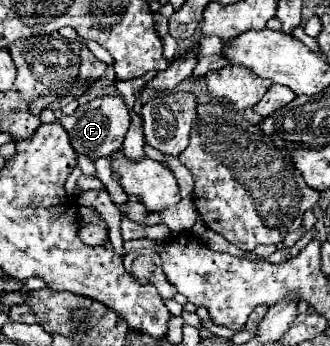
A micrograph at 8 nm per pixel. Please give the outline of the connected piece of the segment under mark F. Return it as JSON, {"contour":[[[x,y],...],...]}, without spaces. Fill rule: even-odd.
{"contour":[[[106,95],[106,97],[96,97],[90,103],[80,105],[72,115],[62,115],[60,123],[70,135],[70,143],[74,151],[84,153],[94,163],[96,159],[104,155],[112,155],[122,147],[124,135],[130,127],[130,115],[120,95]]]}

